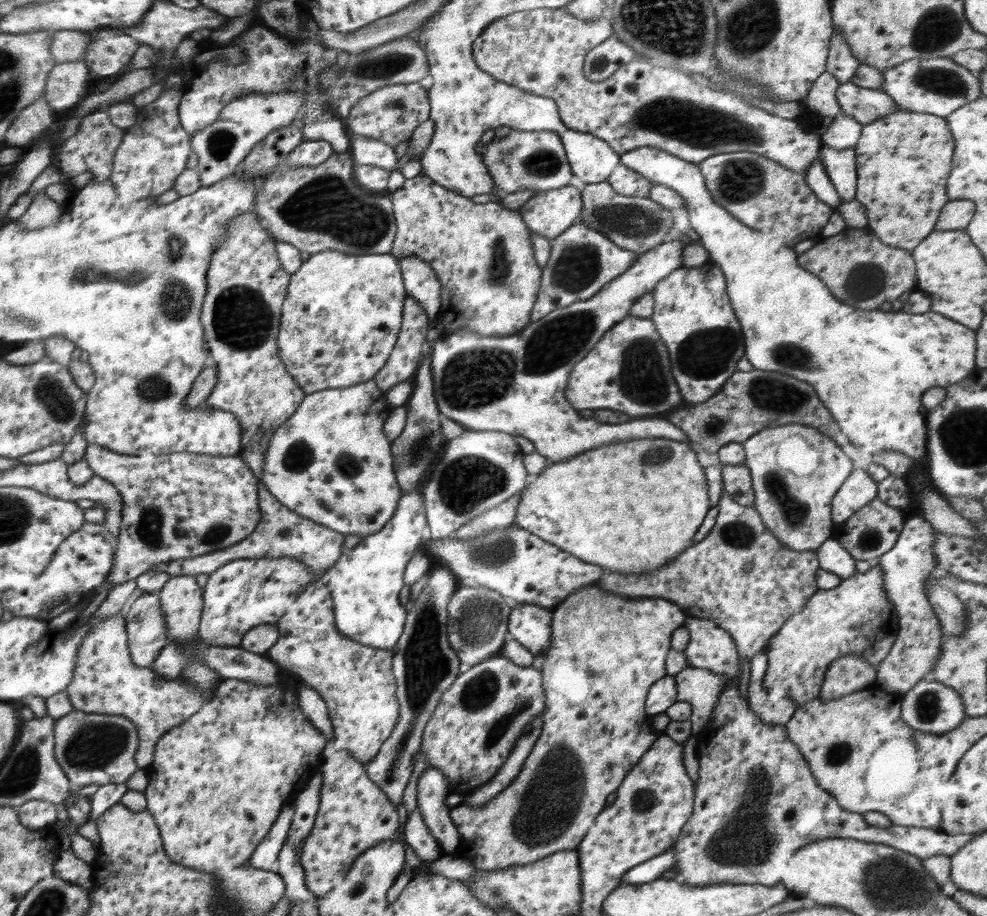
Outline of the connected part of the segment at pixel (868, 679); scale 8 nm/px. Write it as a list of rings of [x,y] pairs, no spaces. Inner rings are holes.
[[[857,654],[837,658],[828,667],[819,696],[821,700],[838,700],[860,689],[875,684],[877,669]]]

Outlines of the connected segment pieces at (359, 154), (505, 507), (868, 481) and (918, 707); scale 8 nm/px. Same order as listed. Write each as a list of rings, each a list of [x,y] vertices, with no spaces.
[[[354,136],[348,152],[352,154],[356,167],[372,165],[389,171],[395,170],[395,164],[399,158],[394,147],[387,146],[385,142],[367,136]]]
[[[520,492],[513,495],[509,500],[478,515],[478,517],[474,517],[470,523],[456,532],[455,537],[458,540],[472,540],[496,529],[508,529],[508,527],[512,527],[515,524],[514,519],[516,519],[518,501],[520,501]]]
[[[854,469],[831,503],[832,523],[838,528],[877,496],[877,481],[865,469]]]
[[[930,678],[920,680],[901,697],[902,720],[917,731],[943,735],[945,732],[953,731],[966,717],[965,706],[960,695],[952,687]]]

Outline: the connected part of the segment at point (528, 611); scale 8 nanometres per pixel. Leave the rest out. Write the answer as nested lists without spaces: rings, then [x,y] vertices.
[[[516,603],[509,614],[508,635],[527,648],[537,659],[551,647],[552,611],[540,605]]]

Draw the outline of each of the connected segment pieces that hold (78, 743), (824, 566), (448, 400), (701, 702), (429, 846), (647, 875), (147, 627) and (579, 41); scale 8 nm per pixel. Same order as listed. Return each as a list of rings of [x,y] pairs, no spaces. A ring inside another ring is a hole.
[[[67,691],[52,695],[45,700],[47,713],[55,720],[53,737],[55,738],[55,757],[60,768],[68,778],[71,790],[86,787],[96,783],[105,785],[110,783],[125,783],[140,766],[136,763],[136,752],[140,748],[140,732],[138,725],[121,714],[100,714],[76,711],[72,706]]]
[[[833,536],[822,543],[816,555],[821,570],[837,574],[842,579],[849,579],[858,572],[856,571],[856,560]]]
[[[679,240],[662,243],[660,246],[638,255],[634,264],[611,280],[600,292],[586,300],[579,300],[566,308],[556,309],[535,320],[515,335],[482,336],[467,328],[443,335],[434,342],[431,369],[435,403],[442,415],[462,424],[472,431],[500,431],[511,435],[524,436],[534,444],[549,463],[572,458],[584,451],[600,448],[605,444],[616,444],[625,440],[640,438],[668,438],[690,444],[684,431],[666,418],[638,417],[622,424],[604,424],[599,420],[586,418],[572,408],[566,400],[565,388],[570,373],[590,350],[600,342],[604,333],[630,315],[632,305],[642,296],[654,291],[655,286],[671,272],[682,266],[683,245]]]
[[[689,666],[676,674],[674,680],[677,684],[677,700],[691,704],[691,734],[698,736],[727,687],[727,678],[712,671]]]
[[[416,807],[412,813],[406,815],[404,840],[416,852],[418,858],[421,860],[436,860],[442,856],[440,845],[431,835],[419,808]]]
[[[672,846],[662,854],[653,859],[637,864],[630,868],[622,877],[621,884],[646,884],[653,880],[662,878],[664,872],[676,868],[675,848]]]
[[[158,591],[146,592],[136,599],[123,619],[130,638],[131,659],[141,667],[150,666],[168,641]]]
[[[564,7],[538,8],[516,12],[488,24],[488,28],[472,44],[473,58],[480,70],[494,79],[523,92],[551,98],[557,104],[564,126],[604,140],[618,155],[636,148],[653,147],[682,160],[699,163],[721,153],[747,151],[772,159],[799,172],[804,178],[809,164],[819,157],[822,142],[814,130],[797,121],[752,106],[732,93],[712,90],[678,68],[656,65],[648,59],[636,59],[620,65],[608,80],[588,80],[583,74],[583,64],[588,52],[612,36],[615,35],[609,15],[580,20],[571,16]]]

